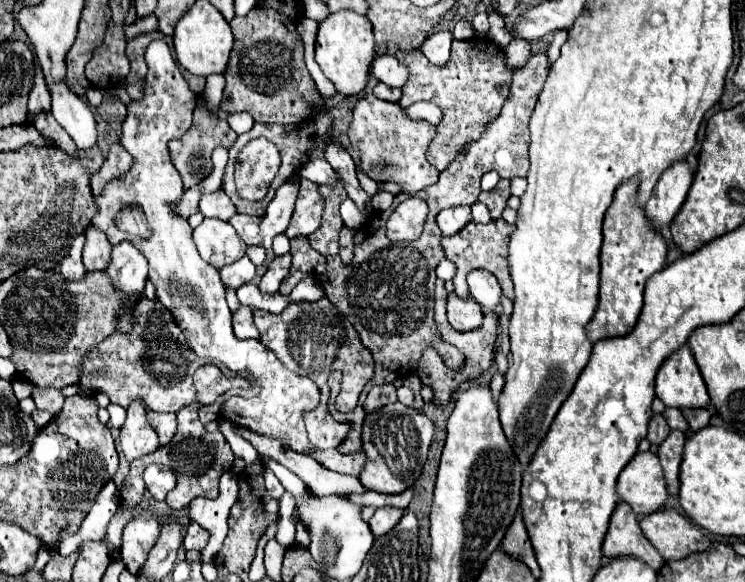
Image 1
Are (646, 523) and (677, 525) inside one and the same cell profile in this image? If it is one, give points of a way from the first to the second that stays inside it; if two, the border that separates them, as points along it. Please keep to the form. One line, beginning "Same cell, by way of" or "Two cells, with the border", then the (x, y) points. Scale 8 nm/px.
Same cell, by way of (658, 536), (680, 528)

